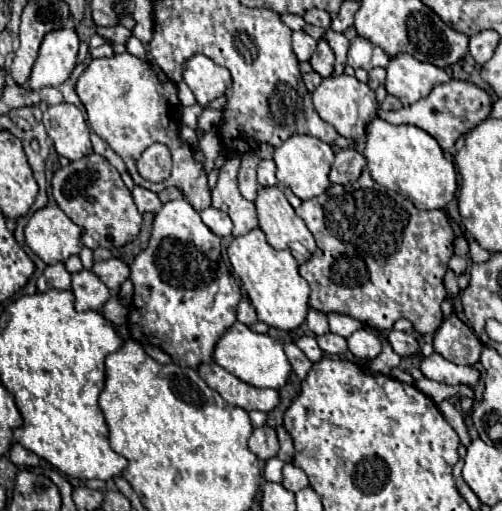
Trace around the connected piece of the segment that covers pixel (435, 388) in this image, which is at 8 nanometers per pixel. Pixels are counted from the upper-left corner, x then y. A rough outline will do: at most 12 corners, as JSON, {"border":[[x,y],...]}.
{"border":[[423,377],[415,386],[437,405],[455,396],[475,400],[466,385],[450,386]]}

